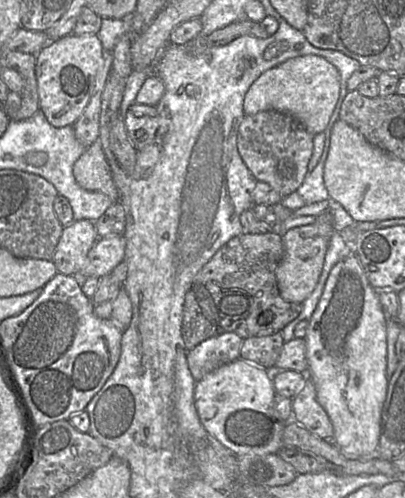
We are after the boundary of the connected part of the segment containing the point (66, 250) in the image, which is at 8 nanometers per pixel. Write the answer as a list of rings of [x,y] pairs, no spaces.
[[[74,220],[65,226],[52,258],[57,271],[63,275],[79,274],[97,239],[95,221]]]

